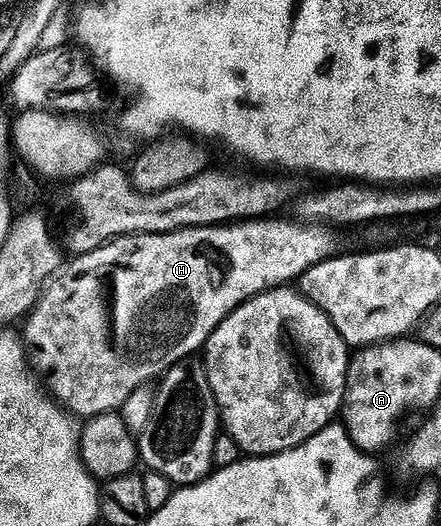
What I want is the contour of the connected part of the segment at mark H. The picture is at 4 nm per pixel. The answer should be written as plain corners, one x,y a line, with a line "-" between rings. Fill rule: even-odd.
247,219
242,223
228,223
222,227
206,225
200,229
178,229
172,233
137,233
126,237
119,237
103,245
99,250
92,253
76,256
75,261
68,260
63,268
55,274
42,290
42,296
35,307
25,317
27,326
21,329
21,340
29,354
29,364
36,374
41,378
48,394
55,399
67,411
79,419
90,419
99,417
103,413
113,413
122,410
122,405
138,391
142,385
150,381
158,382
162,373
167,373
178,361
187,361
194,358
207,344
207,340
213,335
213,331
224,321
234,309
245,304
256,297
259,293
265,293
269,289
290,286
298,282
305,271
309,271
317,263
328,261
330,257
336,256
335,237
330,228
325,225
304,225
294,219
288,221
275,221
279,219
-
187,321
187,349
127,349
127,341
139,341
139,333
151,333
151,325
159,329
171,329
171,337
163,337
163,341
183,341
175,329

